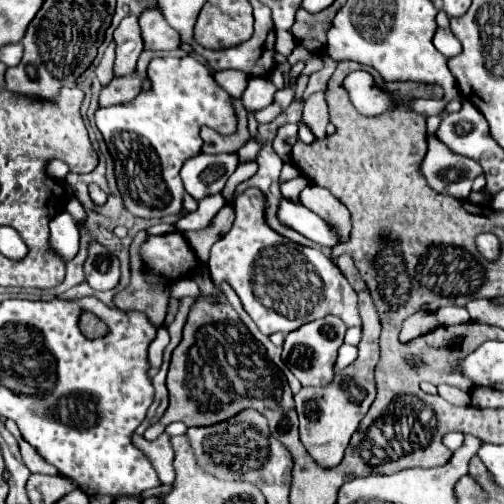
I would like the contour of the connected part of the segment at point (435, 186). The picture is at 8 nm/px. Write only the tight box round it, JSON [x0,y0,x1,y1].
[420,136,482,200]

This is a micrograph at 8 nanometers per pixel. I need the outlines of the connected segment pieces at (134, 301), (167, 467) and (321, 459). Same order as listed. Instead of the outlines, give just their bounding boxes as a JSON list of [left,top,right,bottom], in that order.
[[114,232,170,328],[132,434,174,484],[294,260,380,468]]

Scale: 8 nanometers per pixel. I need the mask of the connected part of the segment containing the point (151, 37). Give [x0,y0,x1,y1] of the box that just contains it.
[140,6,180,50]

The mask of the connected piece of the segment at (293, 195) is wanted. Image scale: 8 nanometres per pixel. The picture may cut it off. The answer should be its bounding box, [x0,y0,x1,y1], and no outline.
[280,176,308,204]

